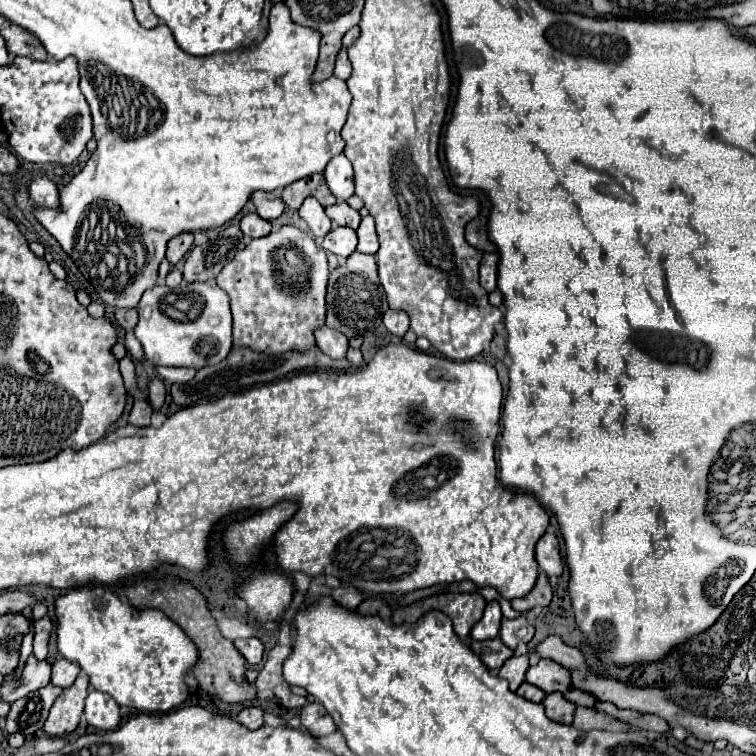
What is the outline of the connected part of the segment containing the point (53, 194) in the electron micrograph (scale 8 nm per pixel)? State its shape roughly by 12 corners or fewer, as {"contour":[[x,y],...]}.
{"contour":[[46,176],[28,186],[40,206],[58,208],[58,188]]}

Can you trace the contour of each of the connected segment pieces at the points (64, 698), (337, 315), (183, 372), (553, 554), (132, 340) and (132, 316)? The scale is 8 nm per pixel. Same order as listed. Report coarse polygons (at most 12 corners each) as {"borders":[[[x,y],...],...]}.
{"borders":[[[88,676],[62,690],[44,722],[50,736],[68,736],[80,720]],[[354,252],[328,280],[326,324],[348,338],[388,310],[376,258]],[[156,368],[170,384],[186,384],[198,368]],[[546,532],[536,546],[540,570],[562,576],[558,536]],[[126,332],[128,354],[136,360],[144,358],[142,346],[134,332]],[[116,308],[116,322],[124,330],[134,330],[138,320],[136,308]]]}

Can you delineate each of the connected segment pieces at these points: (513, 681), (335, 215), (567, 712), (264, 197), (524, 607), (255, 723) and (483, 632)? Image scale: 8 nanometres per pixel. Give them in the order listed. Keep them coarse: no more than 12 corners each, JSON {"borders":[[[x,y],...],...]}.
{"borders":[[[512,656],[498,676],[516,692],[528,670],[528,656]],[[346,202],[326,208],[336,226],[356,230],[360,214]],[[560,692],[548,694],[546,716],[560,724],[572,724],[576,704]],[[256,190],[250,200],[256,214],[274,220],[284,202],[274,192]],[[540,572],[532,592],[514,598],[516,612],[528,612],[536,606],[548,606],[552,588],[548,576]],[[248,706],[238,714],[242,726],[256,730],[264,724],[264,710]],[[488,602],[484,616],[474,624],[472,640],[498,636],[500,604]]]}

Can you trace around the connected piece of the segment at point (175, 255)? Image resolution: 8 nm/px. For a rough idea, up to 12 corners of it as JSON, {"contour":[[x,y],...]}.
{"contour":[[178,234],[168,242],[172,266],[192,248],[194,234]]}

